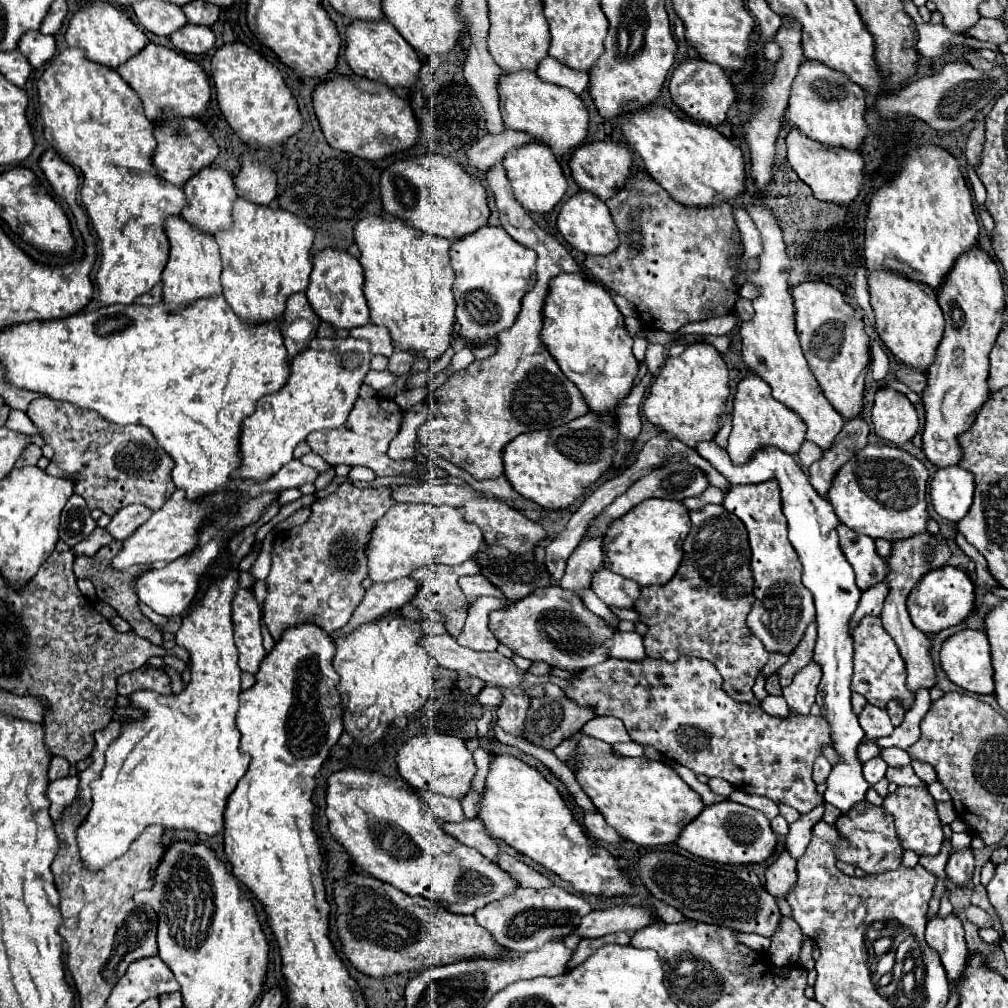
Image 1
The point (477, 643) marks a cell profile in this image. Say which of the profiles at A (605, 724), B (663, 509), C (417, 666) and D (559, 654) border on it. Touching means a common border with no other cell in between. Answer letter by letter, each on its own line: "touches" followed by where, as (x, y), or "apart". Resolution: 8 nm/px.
A: apart
B: apart
C: apart
D: touches (488, 620)

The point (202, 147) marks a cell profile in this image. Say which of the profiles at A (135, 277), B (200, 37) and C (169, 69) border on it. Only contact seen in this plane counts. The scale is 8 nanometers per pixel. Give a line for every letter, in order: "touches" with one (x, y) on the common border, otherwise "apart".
A: touches (155, 167)
B: apart
C: touches (176, 116)

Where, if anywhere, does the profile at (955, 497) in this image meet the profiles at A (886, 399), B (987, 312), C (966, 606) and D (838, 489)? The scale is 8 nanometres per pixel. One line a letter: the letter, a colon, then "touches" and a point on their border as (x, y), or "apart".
A: apart
B: touches (948, 466)
C: apart
D: touches (928, 488)

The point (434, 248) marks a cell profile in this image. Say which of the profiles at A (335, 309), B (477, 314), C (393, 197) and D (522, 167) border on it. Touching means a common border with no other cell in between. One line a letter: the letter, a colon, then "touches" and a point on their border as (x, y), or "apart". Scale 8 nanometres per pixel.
A: touches (363, 289)
B: touches (453, 282)
C: touches (422, 231)
D: apart

